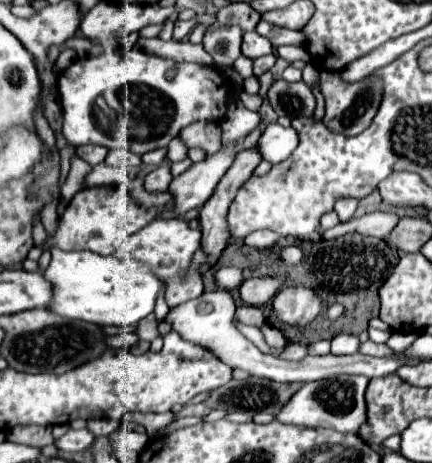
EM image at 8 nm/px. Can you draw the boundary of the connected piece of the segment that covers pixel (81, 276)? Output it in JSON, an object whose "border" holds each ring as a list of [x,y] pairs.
{"border":[[[54,248],[50,261],[50,251],[43,251],[38,260],[39,272],[54,282],[56,290],[54,302],[48,308],[58,310],[58,314],[66,318],[78,318],[100,326],[126,328],[152,314],[156,300],[164,290],[156,274],[144,262],[138,262],[130,252],[100,256],[94,252],[64,252]]]}

